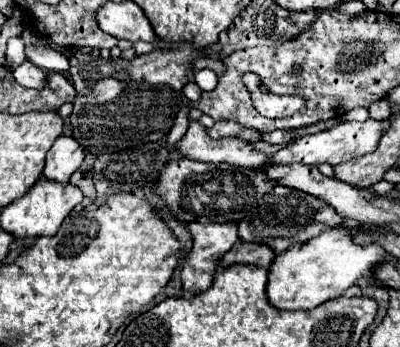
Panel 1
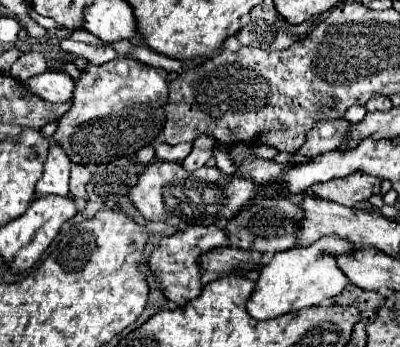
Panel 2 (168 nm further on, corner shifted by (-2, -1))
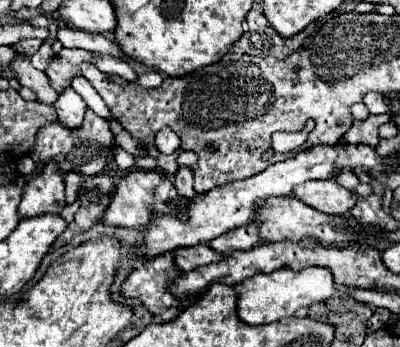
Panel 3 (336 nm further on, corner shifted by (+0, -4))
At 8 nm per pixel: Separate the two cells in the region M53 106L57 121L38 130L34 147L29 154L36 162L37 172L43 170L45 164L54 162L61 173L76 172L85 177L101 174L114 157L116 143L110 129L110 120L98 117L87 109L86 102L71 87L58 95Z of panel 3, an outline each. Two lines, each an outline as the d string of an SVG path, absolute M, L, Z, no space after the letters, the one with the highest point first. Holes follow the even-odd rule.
M68 87L61 92L53 106L56 109L57 121L60 121L60 125L70 127L70 130L82 127L87 104L73 88Z
M87 109L82 121L82 127L70 130L70 127L60 125L60 121L49 123L38 130L34 147L29 154L36 162L37 172L43 170L43 166L49 162L58 165L58 171L76 172L81 176L94 176L103 172L104 168L113 160L114 136L110 129L110 120L96 116Z

